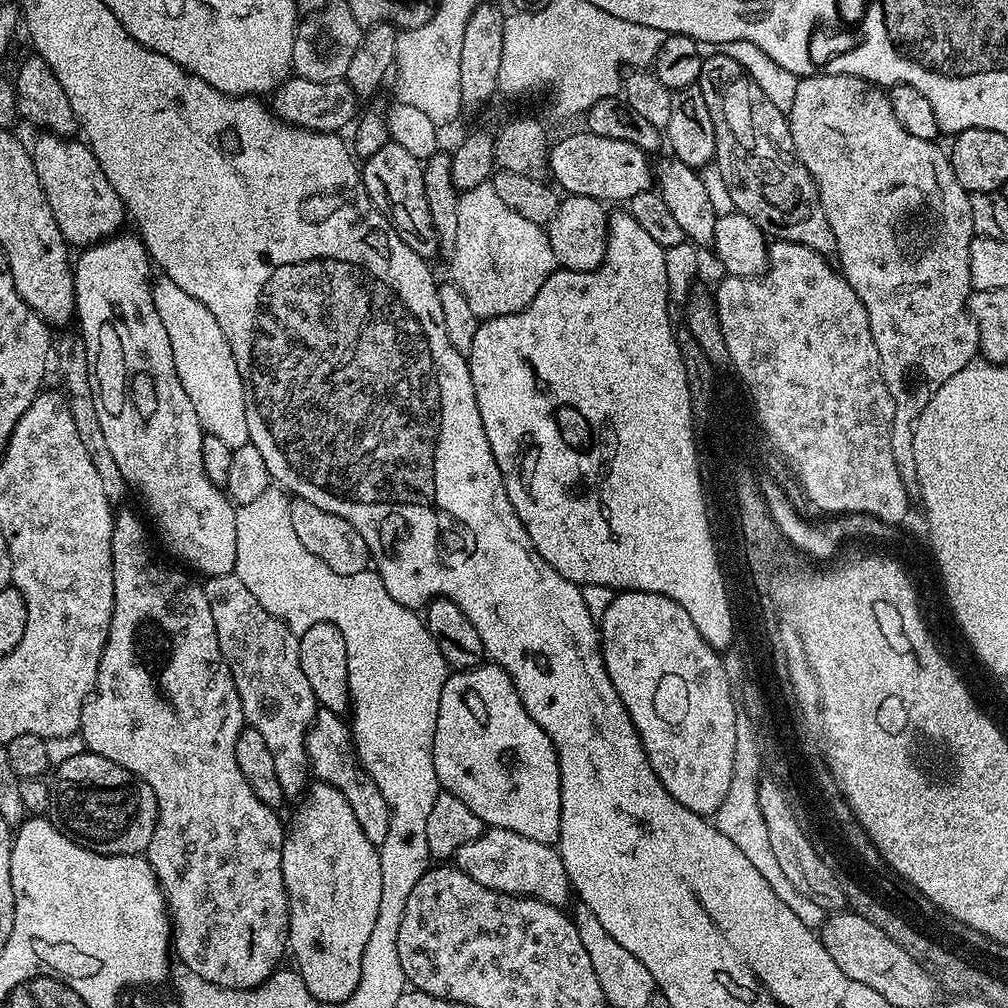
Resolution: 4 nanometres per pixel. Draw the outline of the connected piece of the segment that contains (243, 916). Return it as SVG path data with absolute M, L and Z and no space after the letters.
M132 512L115 513L112 522L112 565L114 566L114 610L112 611L112 625L108 631L108 641L104 647L104 653L100 659L100 669L98 670L98 678L96 679L96 690L94 695L85 704L82 710L82 718L80 719L79 736L84 739L85 749L94 754L98 754L102 758L110 758L110 762L118 762L118 766L126 766L126 770L130 770L138 778L142 778L154 790L156 795L156 829L154 830L154 838L150 838L150 846L148 847L146 858L150 862L150 866L154 870L154 874L160 883L160 889L164 892L164 898L168 901L168 911L172 922L172 943L174 945L174 952L178 955L179 963L190 966L190 970L194 970L194 974L199 974L206 982L214 982L214 986L222 986L223 988L257 988L258 985L264 983L273 972L277 971L280 959L283 958L284 952L286 956L286 949L288 948L288 895L284 892L284 879L282 878L282 846L284 845L284 838L286 835L285 825L280 825L280 820L276 817L277 813L273 809L267 808L262 801L254 794L254 790L250 790L250 782L246 782L246 778L242 774L242 770L238 770L238 758L234 758L234 748L238 742L238 734L246 727L244 719L244 711L242 710L242 702L238 698L238 690L234 686L234 678L230 674L230 666L226 662L226 658L222 654L222 650L218 646L218 634L214 630L214 614L210 614L210 602L206 602L206 594L204 593L203 583L199 579L193 578L187 571L179 572L176 568L167 568L158 557L152 553L152 548L148 545L148 532L144 529L144 524Z

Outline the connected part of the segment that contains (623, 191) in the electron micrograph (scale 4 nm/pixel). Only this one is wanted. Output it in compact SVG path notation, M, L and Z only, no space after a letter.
M581 130L551 145L548 172L569 196L592 196L601 202L627 202L634 198L634 194L642 194L653 187L654 164L648 160L651 160L649 153L634 146L634 142L622 142L622 138L602 138L593 132Z

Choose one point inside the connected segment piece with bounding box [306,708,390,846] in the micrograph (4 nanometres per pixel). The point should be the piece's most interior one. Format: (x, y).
(333, 760)

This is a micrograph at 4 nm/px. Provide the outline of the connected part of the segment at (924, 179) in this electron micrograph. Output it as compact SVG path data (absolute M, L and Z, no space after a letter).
M817 72L815 76L805 76L798 79L798 90L794 90L794 106L788 116L788 127L792 130L792 141L796 147L796 156L806 166L806 170L812 176L812 181L816 183L816 189L820 195L822 202L822 210L826 214L826 222L830 222L830 230L834 230L834 238L836 239L835 255L840 256L840 264L838 263L839 271L842 273L845 280L858 294L858 298L862 302L862 306L866 306L866 314L870 322L870 334L874 334L874 346L878 346L878 358L882 366L882 378L886 382L886 390L890 390L890 398L894 398L894 422L890 430L890 450L894 450L894 462L898 465L898 475L902 478L902 486L908 491L909 497L916 498L920 494L920 483L918 482L918 465L914 458L914 430L918 418L922 414L922 410L926 410L926 406L930 402L930 398L934 398L934 394L938 394L938 386L942 386L942 382L954 378L954 374L958 374L958 370L962 370L962 366L973 363L977 359L980 352L980 335L978 334L978 326L972 315L968 313L968 297L972 295L974 289L972 287L972 279L970 278L970 242L973 238L972 223L970 222L970 202L968 201L969 193L962 186L962 182L958 182L958 178L954 174L954 166L952 165L949 153L944 152L939 148L939 143L923 140L922 138L914 138L914 134L909 134L907 130L902 130L898 118L894 118L894 110L890 110L890 102L888 101L888 93L883 87L871 84L868 80L863 80L857 76L847 76L846 74L826 74L825 72Z

